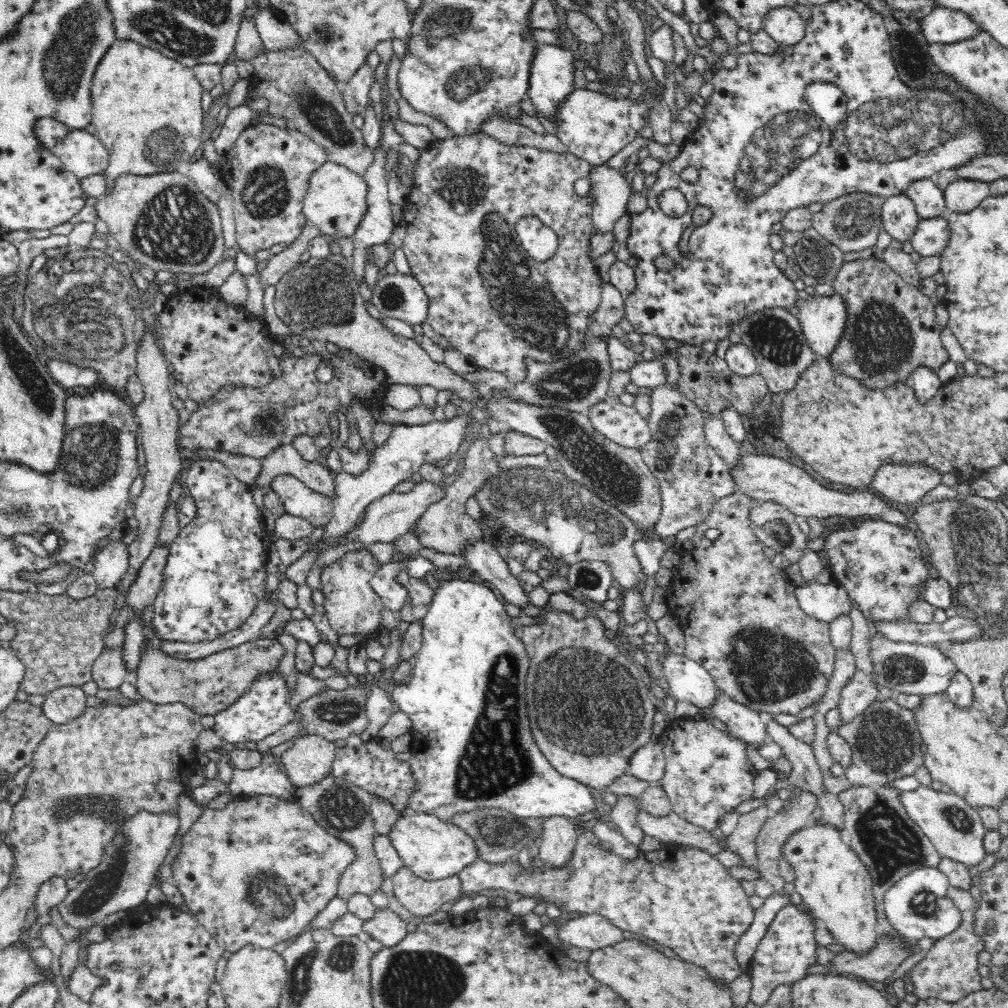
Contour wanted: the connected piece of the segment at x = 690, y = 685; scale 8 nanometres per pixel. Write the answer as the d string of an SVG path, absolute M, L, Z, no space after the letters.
M671 653L660 663L670 684L670 691L677 699L694 704L700 711L704 708L712 709L721 690L705 668L684 654Z

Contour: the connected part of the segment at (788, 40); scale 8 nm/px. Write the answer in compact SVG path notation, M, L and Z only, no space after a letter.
M776 8L766 16L764 31L783 47L800 44L806 35L806 23L791 8Z

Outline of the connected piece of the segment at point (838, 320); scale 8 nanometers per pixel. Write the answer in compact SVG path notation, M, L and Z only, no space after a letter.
M834 294L830 298L814 295L799 300L796 319L810 348L819 357L832 354L846 324L844 301Z

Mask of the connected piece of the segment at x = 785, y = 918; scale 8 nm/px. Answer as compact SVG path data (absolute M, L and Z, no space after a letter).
M793 904L782 908L774 918L760 940L754 952L751 966L748 971L752 982L751 1000L762 1007L771 995L784 984L802 980L810 975L810 968L818 962L818 942L816 941L816 928L820 924L808 911L799 910Z

